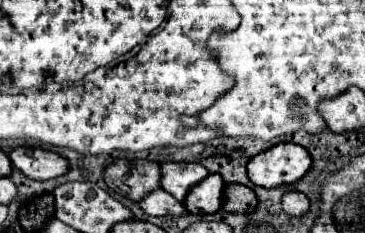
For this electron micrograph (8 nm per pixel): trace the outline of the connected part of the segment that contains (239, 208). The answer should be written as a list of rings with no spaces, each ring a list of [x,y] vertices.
[[[226,185],[222,209],[228,213],[254,213],[256,209],[256,193],[250,187],[242,185]]]

